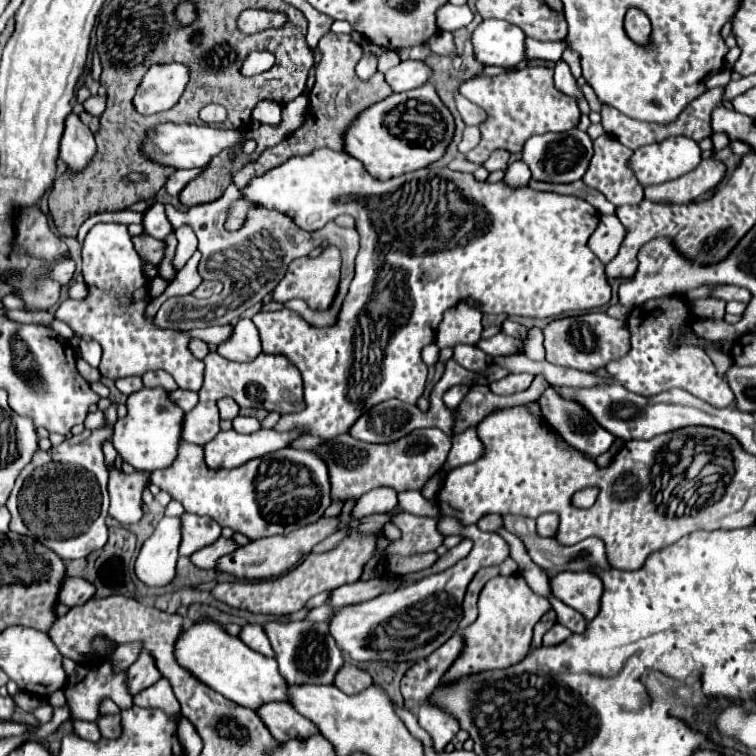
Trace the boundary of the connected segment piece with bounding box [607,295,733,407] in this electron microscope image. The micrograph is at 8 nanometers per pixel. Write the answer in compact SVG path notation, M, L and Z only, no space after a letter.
M664 296L641 305L637 313L637 321L633 321L633 311L627 317L627 327L631 333L631 349L617 361L607 365L607 371L631 392L651 397L669 391L673 387L685 389L691 395L715 405L715 407L729 407L733 401L733 391L729 389L727 381L721 379L705 351L697 345L677 343L680 327L685 322L692 322L695 318L685 301L685 297Z

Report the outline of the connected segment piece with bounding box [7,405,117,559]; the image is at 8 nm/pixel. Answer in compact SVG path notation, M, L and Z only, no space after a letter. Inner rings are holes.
M109 405L105 425L81 435L67 437L49 451L37 451L31 463L19 473L7 509L11 513L9 529L29 535L55 551L61 559L81 559L101 549L107 541L107 469L103 465L103 443L111 439L117 421L115 405ZM53 463L53 465L51 465ZM61 463L61 465L55 465Z

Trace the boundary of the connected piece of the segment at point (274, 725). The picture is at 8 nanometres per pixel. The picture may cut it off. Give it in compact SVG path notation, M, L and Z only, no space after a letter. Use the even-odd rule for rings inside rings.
M267 703L257 713L259 717L263 717L263 723L269 727L271 735L277 741L319 735L317 725L313 725L313 721L309 721L307 717L299 715L291 703Z

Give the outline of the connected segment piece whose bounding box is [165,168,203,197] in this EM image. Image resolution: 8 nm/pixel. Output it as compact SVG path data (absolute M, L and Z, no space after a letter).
M202 168L183 169L183 171L173 173L173 175L169 177L167 185L165 185L167 193L173 195L173 197L179 197L179 193L185 189L185 185L187 185L191 179L195 179L199 173L203 173Z

